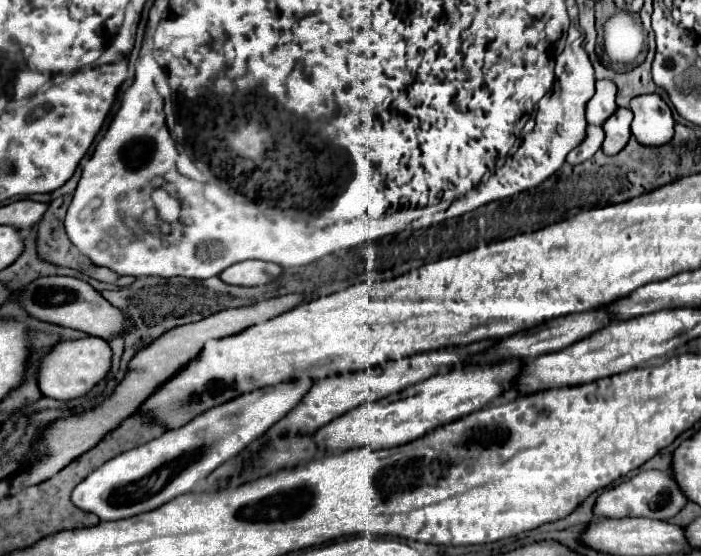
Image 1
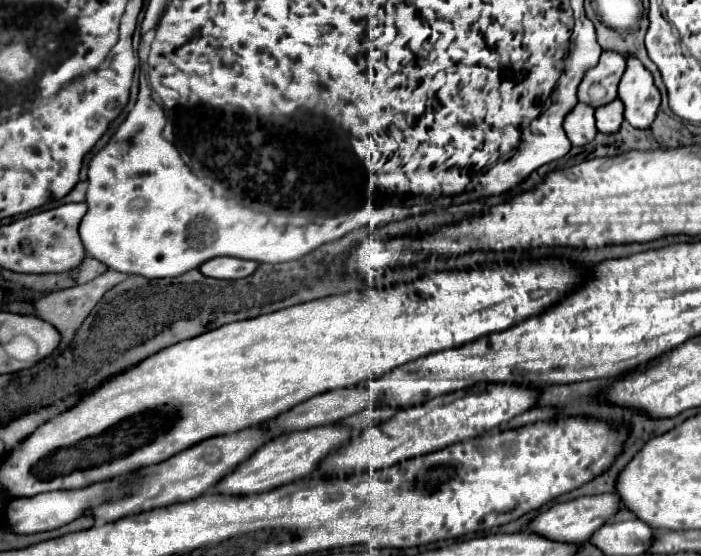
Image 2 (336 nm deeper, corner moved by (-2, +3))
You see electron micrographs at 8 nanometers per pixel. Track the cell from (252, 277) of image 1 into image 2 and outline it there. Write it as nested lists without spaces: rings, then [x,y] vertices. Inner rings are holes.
[[[212,258],[206,260],[200,266],[200,272],[210,276],[210,278],[224,278],[224,280],[236,280],[236,278],[246,278],[248,274],[252,274],[252,270],[256,270],[256,262],[248,262],[248,260],[240,260],[240,258]]]

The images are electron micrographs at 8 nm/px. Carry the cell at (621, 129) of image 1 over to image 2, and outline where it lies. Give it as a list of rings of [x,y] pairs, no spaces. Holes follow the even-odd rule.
[[[616,98],[614,102],[608,102],[600,108],[596,108],[596,128],[598,132],[612,134],[620,128],[624,120],[624,104]]]

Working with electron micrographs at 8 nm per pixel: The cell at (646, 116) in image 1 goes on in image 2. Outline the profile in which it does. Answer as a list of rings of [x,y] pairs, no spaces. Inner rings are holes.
[[[628,56],[626,62],[628,62],[626,72],[622,74],[622,78],[618,82],[618,98],[624,104],[624,118],[634,128],[648,128],[656,118],[656,112],[658,112],[658,106],[660,106],[660,92],[654,86],[654,78],[652,78],[650,70],[646,70],[644,64],[636,56]]]

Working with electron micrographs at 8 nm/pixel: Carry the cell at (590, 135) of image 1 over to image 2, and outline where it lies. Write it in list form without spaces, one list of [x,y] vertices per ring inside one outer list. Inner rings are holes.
[[[578,102],[564,118],[564,132],[572,146],[584,146],[596,136],[596,122],[594,122],[594,108],[588,104]]]

